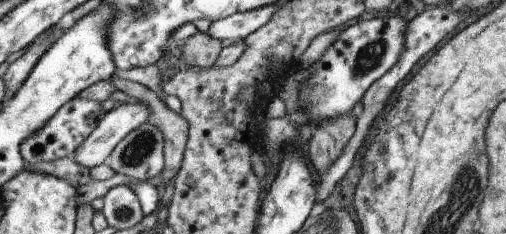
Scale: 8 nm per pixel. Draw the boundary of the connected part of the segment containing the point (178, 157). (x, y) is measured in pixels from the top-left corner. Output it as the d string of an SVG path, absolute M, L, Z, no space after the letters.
M112 79L117 90L134 98L147 109L147 124L156 127L162 135L163 141L163 173L162 188L166 181L177 174L181 165L185 142L187 141L187 122L181 113L176 113L160 101L158 95L147 86Z

